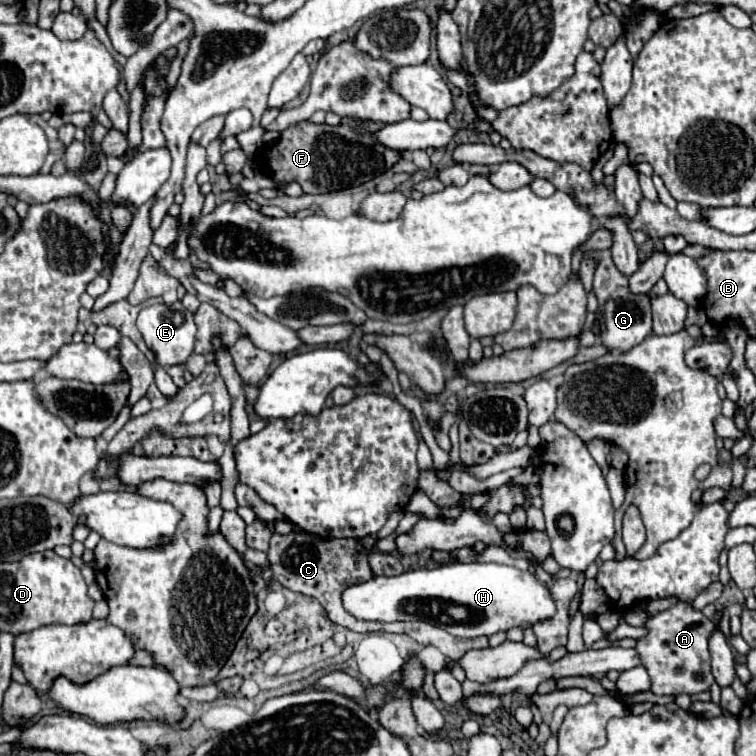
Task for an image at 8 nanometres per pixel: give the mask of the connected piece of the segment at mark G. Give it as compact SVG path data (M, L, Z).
M601 250L601 252L589 252L585 256L597 258L599 266L595 270L593 278L593 290L599 298L599 310L603 310L603 328L601 328L601 342L603 346L617 350L617 352L627 352L633 346L641 344L643 338L651 334L651 304L649 296L637 296L627 290L627 276L623 276L613 260L611 260L611 250Z

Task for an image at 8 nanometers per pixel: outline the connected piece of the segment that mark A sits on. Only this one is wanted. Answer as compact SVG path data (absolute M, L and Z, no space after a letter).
M677 602L673 608L647 618L643 628L647 628L647 634L637 640L635 650L639 652L641 664L651 676L653 694L691 696L699 692L709 692L711 684L715 682L711 674L709 652L709 638L715 630L715 624L701 610L695 610L689 602Z

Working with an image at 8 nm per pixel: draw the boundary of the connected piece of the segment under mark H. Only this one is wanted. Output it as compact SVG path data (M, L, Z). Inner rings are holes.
M457 562L443 564L437 568L421 568L409 570L399 576L375 576L373 580L351 586L343 592L343 606L349 614L359 620L377 620L377 622L397 622L397 620L425 620L429 624L447 630L457 638L477 638L477 636L493 636L497 632L507 632L515 626L533 626L535 622L543 622L555 616L555 600L551 598L551 586L543 584L529 570L523 572L515 566L505 564L481 564L481 562Z

